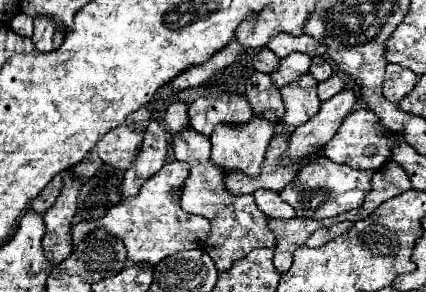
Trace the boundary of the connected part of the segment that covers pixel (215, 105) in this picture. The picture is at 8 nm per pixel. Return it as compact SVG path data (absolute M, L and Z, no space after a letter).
M216 93L210 97L200 97L196 99L190 109L190 127L200 133L210 137L214 127L220 123L228 125L244 125L252 117L252 107L248 105L248 99L242 95L232 95L232 93Z

